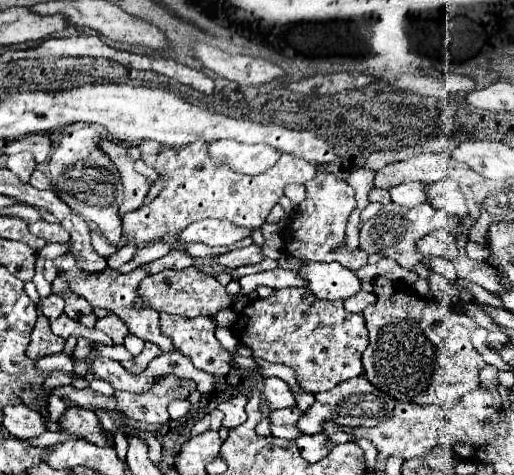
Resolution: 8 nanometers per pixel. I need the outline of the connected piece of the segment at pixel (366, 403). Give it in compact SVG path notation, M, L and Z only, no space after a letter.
M358 376L354 380L346 380L338 386L334 386L328 392L316 394L316 402L310 406L310 410L304 414L304 418L298 420L298 428L304 434L318 434L322 432L322 420L332 418L336 424L344 426L376 426L380 418L388 418L394 410L394 400L390 396L382 396L376 386L370 386L370 382L364 376Z

